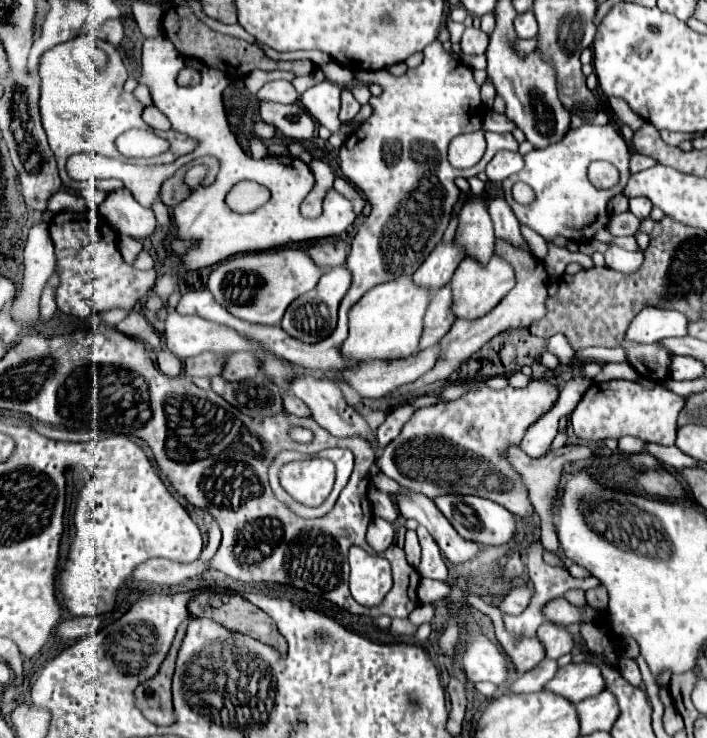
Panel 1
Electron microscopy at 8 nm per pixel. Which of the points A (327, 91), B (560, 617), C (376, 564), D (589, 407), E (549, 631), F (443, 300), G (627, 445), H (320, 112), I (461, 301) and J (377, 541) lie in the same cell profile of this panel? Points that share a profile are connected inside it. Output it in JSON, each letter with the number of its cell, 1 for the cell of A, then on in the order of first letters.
{"A":1,"B":2,"C":3,"D":4,"E":5,"F":6,"G":7,"H":1,"I":8,"J":9}

